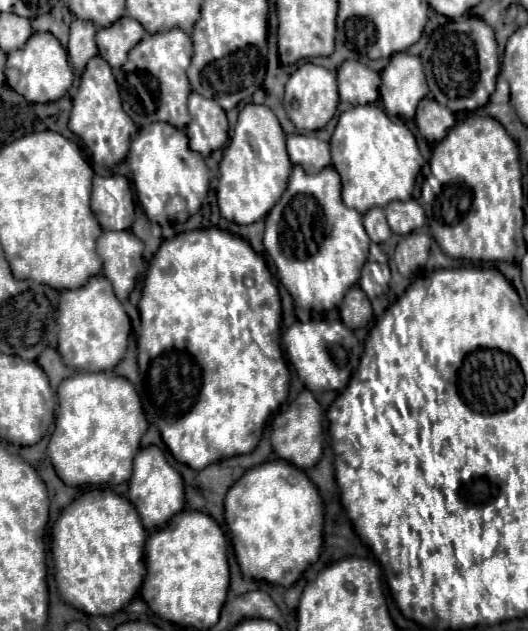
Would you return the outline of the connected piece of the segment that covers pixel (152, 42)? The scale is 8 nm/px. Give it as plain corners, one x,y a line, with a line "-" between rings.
171,28
167,32
159,32
159,34
147,34
137,46
133,46
133,50
129,52
129,58
123,66
125,72
133,72
133,70
147,70
151,76
155,76
159,80
159,94
161,94
161,102
157,108
157,120
161,122
169,122
177,128
185,128
191,122
191,116
187,112
187,96
191,92
185,70
191,62
191,52
193,52
193,44
191,44
191,36
185,34
181,28

